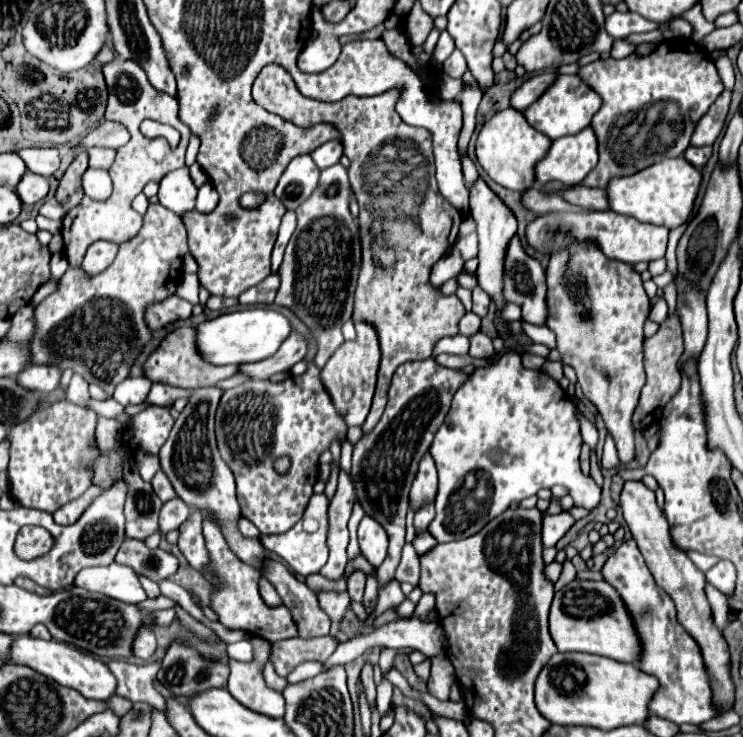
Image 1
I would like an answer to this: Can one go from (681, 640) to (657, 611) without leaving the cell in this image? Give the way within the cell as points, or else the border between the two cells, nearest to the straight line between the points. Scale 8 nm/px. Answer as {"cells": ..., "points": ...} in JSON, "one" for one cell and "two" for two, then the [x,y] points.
{"cells":"one","points":[[666,646],[655,621]]}

